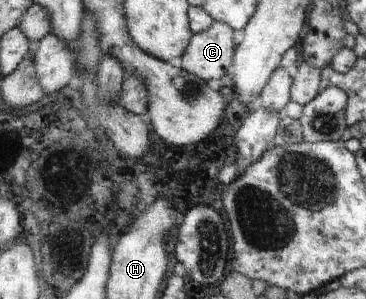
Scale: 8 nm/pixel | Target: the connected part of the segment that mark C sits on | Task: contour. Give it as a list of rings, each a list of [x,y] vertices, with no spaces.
[[[215,22],[207,32],[194,34],[187,52],[181,57],[180,69],[215,85],[227,76],[229,66],[234,64],[237,37],[229,24]]]

